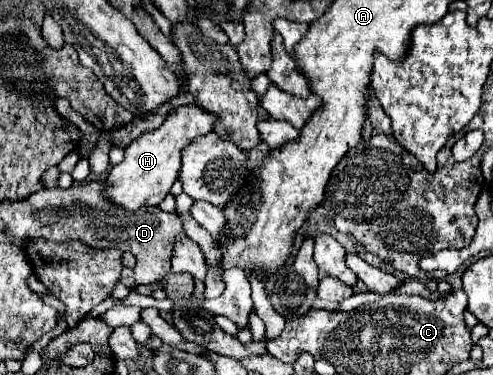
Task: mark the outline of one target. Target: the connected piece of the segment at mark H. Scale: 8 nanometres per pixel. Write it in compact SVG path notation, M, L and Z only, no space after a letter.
M198 104L178 106L168 112L164 124L152 132L144 132L140 138L136 138L130 146L126 146L126 158L124 162L112 166L108 178L106 178L106 196L128 210L138 210L142 206L158 206L164 196L170 192L174 180L180 174L182 166L182 150L192 144L196 138L206 136L214 130L214 122L218 118L200 108Z

